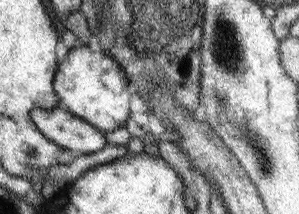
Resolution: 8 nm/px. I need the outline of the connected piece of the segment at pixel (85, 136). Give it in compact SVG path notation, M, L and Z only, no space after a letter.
M63 106L51 110L35 108L30 115L39 132L63 149L73 150L75 155L99 152L107 146L105 133Z

